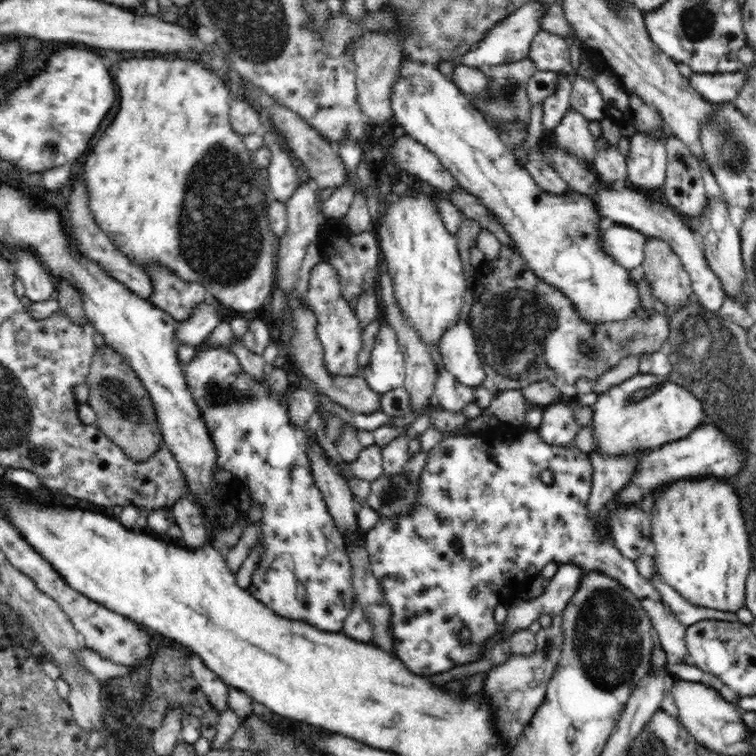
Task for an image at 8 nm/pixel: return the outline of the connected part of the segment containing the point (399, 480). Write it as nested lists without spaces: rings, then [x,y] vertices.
[[[405,472],[394,476],[378,476],[370,482],[371,490],[367,496],[368,506],[379,515],[396,517],[410,514],[413,511],[414,501],[419,491],[419,480],[408,482]]]

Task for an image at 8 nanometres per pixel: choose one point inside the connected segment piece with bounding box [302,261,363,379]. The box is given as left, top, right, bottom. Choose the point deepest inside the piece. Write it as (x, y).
(339, 330)

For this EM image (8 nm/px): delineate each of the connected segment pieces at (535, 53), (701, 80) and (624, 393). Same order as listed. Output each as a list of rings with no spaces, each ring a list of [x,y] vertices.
[[[541,29],[530,44],[530,59],[538,71],[561,72],[570,65],[570,45],[564,37]]]
[[[743,70],[730,71],[724,74],[692,73],[688,80],[694,90],[714,105],[733,103],[740,87],[747,81]]]
[[[638,373],[630,380],[617,384],[603,392],[593,406],[593,416],[589,424],[594,433],[595,452],[603,456],[624,456],[634,452],[653,451],[666,443],[675,442],[690,435],[702,425],[700,419],[706,415],[702,408],[702,401],[685,389],[682,385],[658,378],[655,374]]]

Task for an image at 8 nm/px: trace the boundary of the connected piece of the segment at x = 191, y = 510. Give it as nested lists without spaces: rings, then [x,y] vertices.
[[[184,496],[171,508],[186,547],[198,549],[207,544],[210,536],[206,530],[206,517],[204,517],[204,511],[200,509],[200,505],[194,501],[194,497]]]

